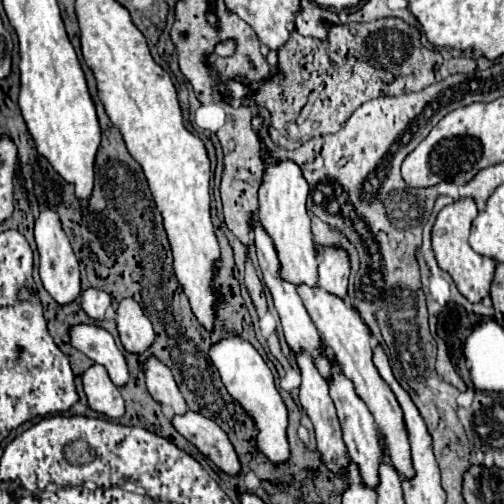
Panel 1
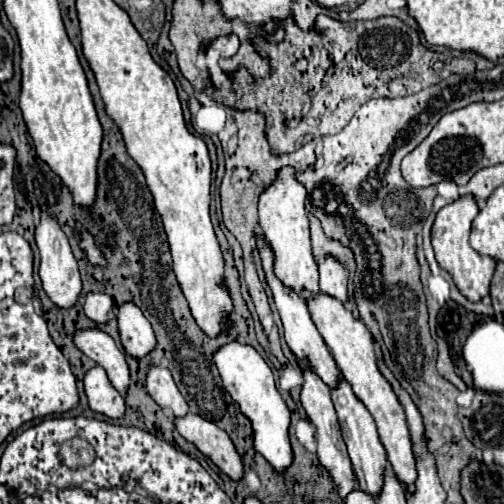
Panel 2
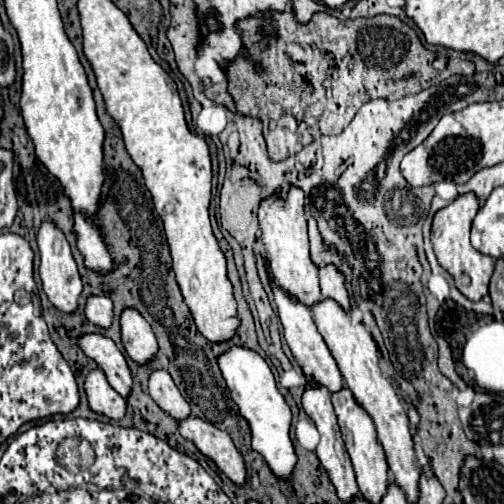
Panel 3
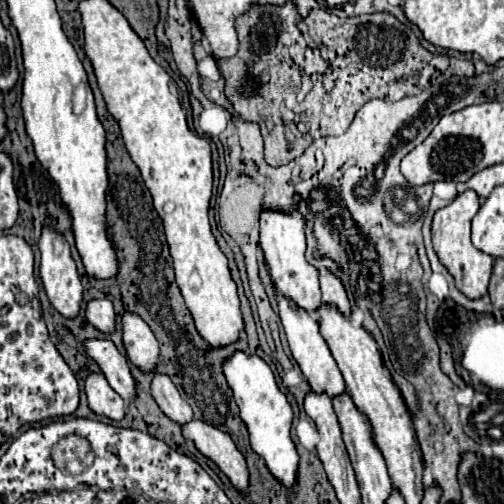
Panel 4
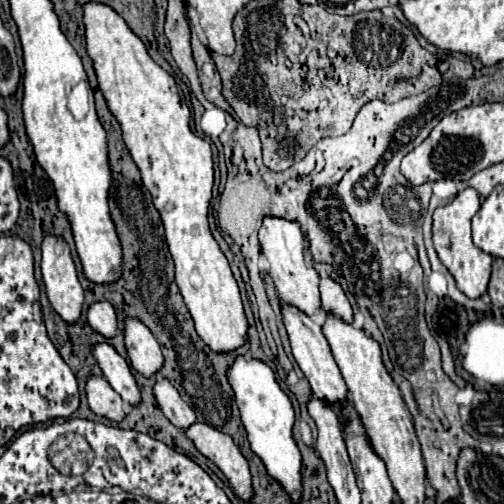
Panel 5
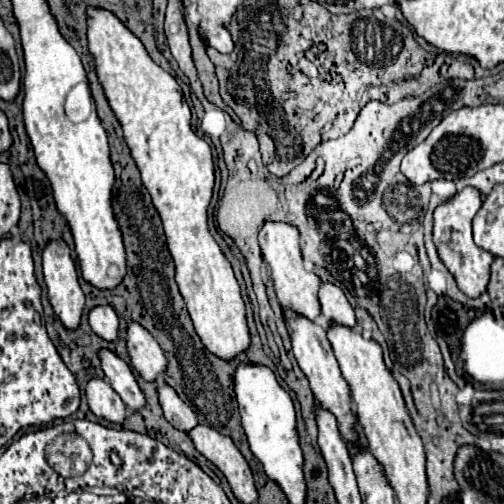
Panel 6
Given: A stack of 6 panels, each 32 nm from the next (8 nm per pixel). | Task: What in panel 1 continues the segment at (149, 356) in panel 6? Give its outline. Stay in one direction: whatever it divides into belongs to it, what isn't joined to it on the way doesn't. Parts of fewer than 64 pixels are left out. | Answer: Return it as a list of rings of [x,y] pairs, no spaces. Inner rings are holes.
[[[122,300],[116,310],[122,346],[132,354],[142,354],[154,344],[154,330],[142,308],[134,300]]]

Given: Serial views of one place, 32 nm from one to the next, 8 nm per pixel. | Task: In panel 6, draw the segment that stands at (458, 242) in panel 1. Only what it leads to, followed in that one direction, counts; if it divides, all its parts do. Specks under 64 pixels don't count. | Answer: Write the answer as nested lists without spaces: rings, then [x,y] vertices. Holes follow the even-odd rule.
[[[466,186],[464,190],[456,192],[450,200],[442,202],[434,210],[434,244],[438,256],[446,264],[450,274],[456,278],[458,288],[470,298],[478,298],[486,290],[490,278],[490,264],[494,260],[494,256],[476,246],[472,238],[472,218],[480,210],[480,204],[482,204],[480,192],[476,188]]]

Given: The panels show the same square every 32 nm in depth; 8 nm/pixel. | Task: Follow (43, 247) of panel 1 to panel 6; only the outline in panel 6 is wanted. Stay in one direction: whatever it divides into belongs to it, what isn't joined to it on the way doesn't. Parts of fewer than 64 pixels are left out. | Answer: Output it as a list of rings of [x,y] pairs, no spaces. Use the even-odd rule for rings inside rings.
[[[64,240],[48,242],[42,254],[44,280],[48,286],[48,298],[54,314],[62,326],[76,330],[84,312],[84,292],[78,284],[78,272],[70,256],[70,248]]]

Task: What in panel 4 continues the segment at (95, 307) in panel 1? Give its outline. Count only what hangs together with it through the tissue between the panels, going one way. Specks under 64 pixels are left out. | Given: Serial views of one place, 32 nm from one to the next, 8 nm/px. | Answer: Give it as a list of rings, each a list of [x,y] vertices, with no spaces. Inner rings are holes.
[[[92,300],[86,308],[86,320],[100,332],[112,334],[116,324],[116,314],[110,300]]]

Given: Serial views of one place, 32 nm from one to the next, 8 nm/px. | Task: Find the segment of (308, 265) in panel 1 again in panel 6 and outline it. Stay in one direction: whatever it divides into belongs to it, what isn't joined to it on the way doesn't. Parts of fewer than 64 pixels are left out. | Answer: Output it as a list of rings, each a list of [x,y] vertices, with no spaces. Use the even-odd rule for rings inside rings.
[[[266,222],[260,230],[258,242],[262,248],[262,256],[270,268],[270,278],[274,282],[274,290],[282,310],[302,314],[308,320],[316,320],[320,316],[320,302],[318,302],[320,278],[314,272],[308,272],[302,264],[298,230],[284,222]]]

